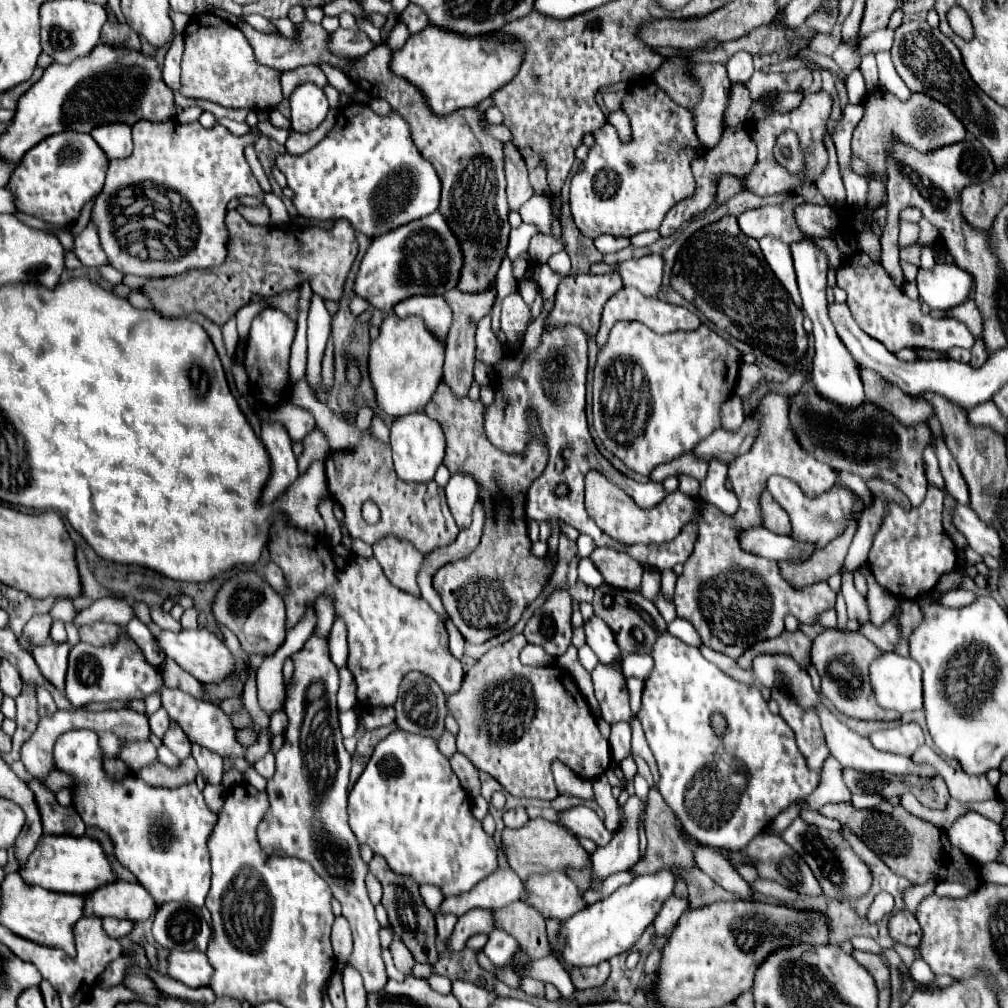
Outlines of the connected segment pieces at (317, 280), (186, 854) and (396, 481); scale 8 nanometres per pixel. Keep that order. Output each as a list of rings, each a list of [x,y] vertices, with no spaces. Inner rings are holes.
[[[230,210],[226,214],[226,228],[230,234],[226,244],[228,256],[220,266],[186,270],[176,276],[150,278],[140,288],[164,318],[180,318],[200,312],[214,324],[222,326],[244,304],[250,302],[252,294],[274,296],[286,288],[300,286],[304,280],[310,280],[312,290],[322,298],[336,302],[342,296],[342,284],[358,254],[356,230],[342,218],[334,220],[330,230],[318,226],[308,226],[302,230],[294,226],[284,232],[274,226],[250,224],[236,210]]]
[[[92,730],[64,732],[56,740],[54,760],[58,770],[70,772],[78,780],[78,784],[74,786],[74,808],[78,810],[86,826],[98,826],[112,838],[116,858],[138,876],[140,884],[150,892],[158,906],[170,900],[184,900],[192,902],[194,906],[204,906],[204,898],[210,888],[210,858],[206,852],[206,840],[218,817],[206,806],[196,784],[184,784],[180,788],[168,790],[142,784],[142,780],[138,780],[136,776],[126,776],[118,784],[112,782],[102,768],[98,736]]]
[[[366,430],[360,444],[354,450],[330,452],[326,458],[326,478],[328,488],[334,500],[338,500],[346,514],[346,526],[352,538],[360,538],[366,544],[376,544],[386,536],[408,540],[422,554],[432,552],[434,548],[448,546],[458,536],[458,526],[446,504],[444,490],[432,480],[428,484],[404,482],[396,476],[390,462],[390,446],[380,444]],[[366,500],[376,502],[382,516],[376,524],[368,524],[362,518],[362,504]]]

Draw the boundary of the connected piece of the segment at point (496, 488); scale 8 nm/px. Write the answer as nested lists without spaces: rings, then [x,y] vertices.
[[[440,382],[438,390],[434,392],[432,400],[426,404],[424,410],[430,418],[434,418],[446,436],[446,456],[444,456],[444,464],[448,466],[448,470],[454,472],[470,472],[478,486],[480,486],[480,500],[484,504],[486,510],[486,528],[484,528],[484,536],[482,542],[478,544],[478,548],[464,560],[458,562],[450,562],[446,566],[442,566],[436,576],[434,576],[434,590],[438,590],[438,594],[442,596],[444,608],[450,614],[454,626],[462,632],[462,636],[470,642],[470,644],[482,644],[506,630],[510,630],[520,618],[522,612],[528,608],[528,604],[532,604],[542,588],[546,586],[548,578],[552,576],[554,568],[548,566],[546,560],[536,558],[530,554],[530,538],[528,538],[528,530],[526,530],[526,510],[524,510],[524,498],[526,498],[526,488],[530,486],[530,482],[540,476],[542,468],[546,466],[546,448],[542,446],[542,434],[538,432],[538,426],[534,422],[534,418],[530,418],[532,430],[534,430],[534,440],[530,442],[528,450],[524,456],[514,456],[514,454],[506,454],[500,448],[496,448],[484,432],[484,414],[486,408],[482,404],[482,400],[470,400],[470,398],[462,398],[456,400],[456,396],[450,392],[446,382]]]

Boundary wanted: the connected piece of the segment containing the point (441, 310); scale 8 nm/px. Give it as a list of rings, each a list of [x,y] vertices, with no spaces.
[[[414,296],[408,300],[402,300],[394,306],[394,312],[398,316],[410,316],[416,314],[422,320],[426,320],[426,328],[432,330],[436,338],[446,338],[452,322],[450,306],[444,302],[442,296]]]

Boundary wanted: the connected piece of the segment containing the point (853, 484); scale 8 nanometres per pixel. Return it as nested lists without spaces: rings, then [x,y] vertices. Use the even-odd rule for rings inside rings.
[[[839,471],[838,477],[846,488],[859,495],[864,502],[868,502],[868,506],[866,506],[866,508],[872,508],[872,504],[874,504],[872,492],[868,490],[866,483],[862,481],[860,477],[854,476],[853,474],[844,471]]]

